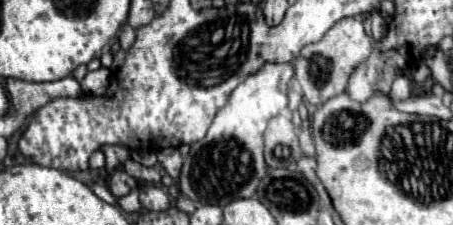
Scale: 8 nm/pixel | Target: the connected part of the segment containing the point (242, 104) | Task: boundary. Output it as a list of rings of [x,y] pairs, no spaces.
[[[267,63],[231,93],[227,105],[217,111],[207,135],[191,145],[191,151],[183,161],[179,187],[185,197],[197,205],[225,207],[229,201],[255,193],[259,181],[267,173],[263,161],[263,131],[269,119],[287,107],[287,81],[291,77],[293,67],[289,63]]]

